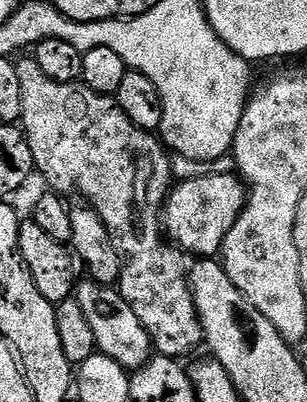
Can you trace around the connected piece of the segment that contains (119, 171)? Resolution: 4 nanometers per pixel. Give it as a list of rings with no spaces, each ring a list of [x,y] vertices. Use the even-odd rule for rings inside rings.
[[[33,58],[27,60],[19,59],[17,61],[18,73],[20,74],[20,90],[24,94],[24,131],[26,133],[26,141],[28,146],[32,146],[32,158],[34,159],[34,167],[37,175],[43,176],[47,180],[49,187],[59,194],[67,194],[75,188],[80,195],[83,196],[85,203],[94,209],[96,214],[100,214],[100,218],[104,222],[104,226],[108,230],[108,234],[112,238],[112,246],[116,246],[116,254],[122,260],[122,275],[118,277],[116,285],[119,292],[128,302],[128,306],[132,306],[132,311],[136,313],[136,318],[140,318],[140,322],[144,326],[144,330],[148,330],[150,342],[153,351],[160,356],[169,356],[171,358],[183,358],[189,352],[194,352],[204,344],[204,333],[202,324],[198,321],[198,311],[194,305],[194,295],[190,289],[190,270],[192,260],[187,253],[181,248],[168,242],[164,235],[164,224],[160,219],[160,213],[165,209],[166,198],[172,191],[172,173],[171,173],[171,153],[164,147],[161,139],[153,132],[145,132],[140,130],[132,122],[128,122],[128,118],[120,110],[117,99],[114,96],[101,96],[96,94],[90,88],[81,82],[72,84],[61,84],[48,78],[44,71],[40,70],[40,66]]]

